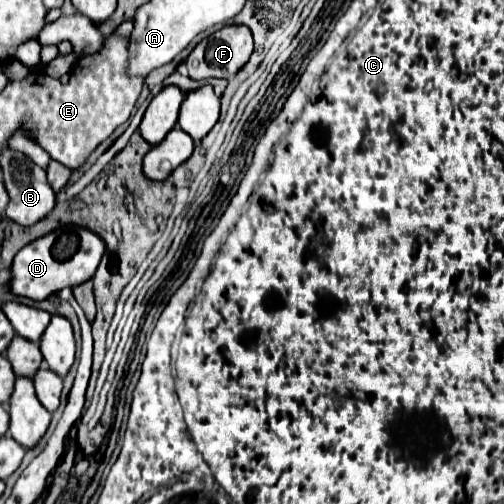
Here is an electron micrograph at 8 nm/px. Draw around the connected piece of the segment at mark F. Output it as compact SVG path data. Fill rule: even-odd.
M244 25L222 27L220 31L212 33L208 39L200 41L194 47L194 51L188 55L186 65L188 65L190 77L192 79L208 79L208 77L230 79L246 65L246 61L252 55L252 49L254 49L254 43L252 43L252 33L248 27L244 27Z

